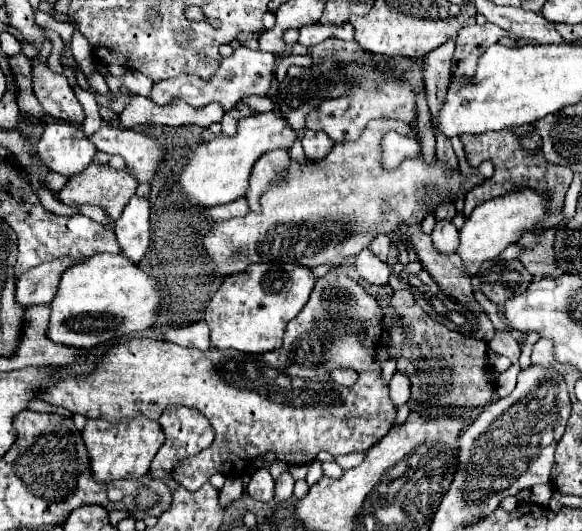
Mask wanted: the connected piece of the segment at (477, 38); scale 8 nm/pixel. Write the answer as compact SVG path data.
M494 23L470 25L464 27L456 37L456 51L452 57L452 77L474 77L474 67L478 57L500 39L510 35L504 29L498 29Z

